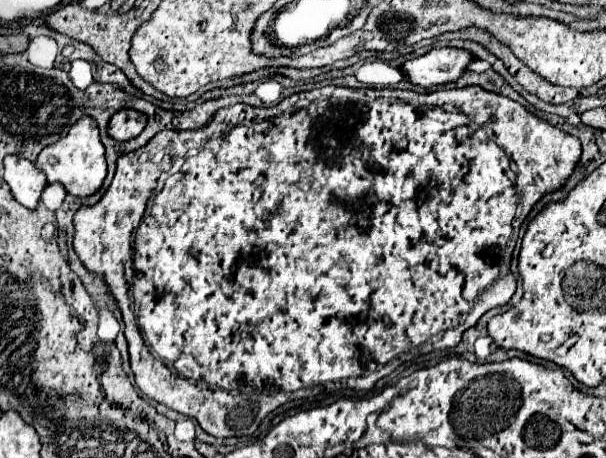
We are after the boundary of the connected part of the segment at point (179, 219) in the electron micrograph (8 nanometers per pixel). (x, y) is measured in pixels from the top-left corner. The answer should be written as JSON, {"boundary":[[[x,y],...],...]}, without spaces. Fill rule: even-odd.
{"boundary":[[[332,85],[312,89],[312,91],[294,93],[290,97],[284,97],[278,105],[272,105],[272,107],[252,107],[252,105],[246,105],[246,103],[238,103],[238,105],[232,105],[232,107],[222,107],[222,109],[216,111],[216,115],[210,119],[208,125],[204,125],[202,129],[196,129],[196,131],[163,130],[146,147],[120,155],[114,181],[108,187],[108,191],[102,195],[102,199],[92,207],[80,207],[74,215],[74,227],[76,227],[74,249],[80,257],[80,261],[92,273],[104,275],[110,291],[114,293],[114,297],[120,305],[120,311],[122,311],[122,317],[124,317],[124,323],[126,323],[124,335],[126,335],[128,349],[130,349],[130,363],[132,363],[132,371],[136,375],[136,385],[150,399],[154,399],[154,401],[158,401],[158,403],[162,403],[162,405],[166,405],[166,407],[170,407],[170,409],[174,409],[182,415],[188,415],[188,417],[196,419],[200,423],[200,427],[214,437],[252,435],[258,429],[260,421],[268,413],[278,409],[280,405],[284,405],[288,401],[294,401],[294,399],[310,397],[310,395],[316,395],[316,393],[322,391],[320,387],[314,387],[314,385],[356,377],[352,381],[346,381],[346,387],[356,389],[356,391],[364,389],[367,392],[380,379],[389,375],[398,367],[398,363],[400,363],[398,357],[402,353],[412,351],[412,349],[422,349],[426,345],[432,349],[432,345],[434,345],[434,337],[432,336],[444,331],[444,329],[448,329],[448,333],[444,333],[444,337],[440,337],[440,341],[436,341],[436,349],[456,347],[462,339],[462,333],[468,327],[476,325],[476,321],[482,317],[482,313],[486,313],[488,309],[506,305],[510,301],[510,297],[514,295],[516,279],[510,271],[506,275],[500,275],[500,281],[494,281],[498,277],[498,253],[504,247],[515,248],[521,225],[533,206],[544,194],[564,185],[564,179],[572,173],[572,169],[578,163],[580,153],[582,153],[578,137],[574,137],[574,135],[554,127],[552,123],[540,119],[538,115],[530,113],[518,101],[512,101],[510,97],[504,97],[504,95],[498,95],[498,93],[492,93],[492,91],[484,91],[478,85],[466,87],[466,89],[432,91],[432,93],[417,93],[412,90],[388,88],[367,89],[367,95],[362,93],[364,91],[362,88],[350,89],[350,87],[338,87],[338,85],[334,85],[332,89],[330,87]],[[171,142],[176,147],[174,146],[173,150],[167,151],[165,154],[164,145],[167,146]],[[196,147],[202,147],[202,149],[196,155],[188,157],[178,173],[168,177],[164,189],[154,197],[154,201],[150,203],[150,207],[146,209],[146,215],[144,215],[144,205],[148,203],[152,196],[157,179],[162,171],[168,171],[171,168],[175,159],[170,154],[176,153],[176,156],[183,157],[188,149]],[[410,169],[418,171],[420,213],[410,213]],[[516,187],[518,187],[520,201],[514,220]],[[131,259],[134,261],[134,281],[131,290],[129,290],[127,281],[124,281],[124,265]],[[460,313],[462,315],[468,313],[468,317],[464,317],[464,321],[458,325],[460,317],[462,317]],[[140,331],[142,335],[146,335],[146,343],[150,345],[150,349],[158,357],[162,357],[170,365],[174,365],[178,373],[172,373],[162,361],[152,357],[152,353],[148,351],[144,341],[140,341]],[[186,377],[188,379],[204,379],[206,383],[218,385],[222,389],[210,389],[204,383],[188,381]],[[268,387],[278,387],[278,391],[256,393],[256,395],[252,395],[252,401],[244,401],[244,395],[240,395],[240,393],[226,391],[226,389],[238,389],[242,393],[248,393],[252,389],[254,391],[266,391]],[[304,387],[314,387],[314,391],[304,389]]]}

